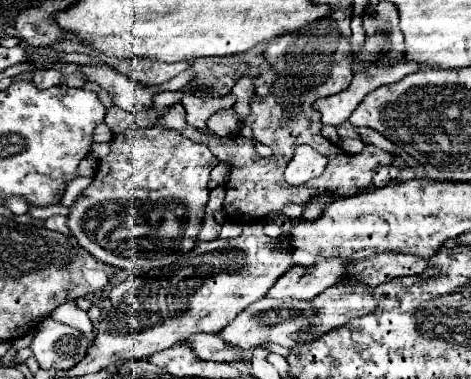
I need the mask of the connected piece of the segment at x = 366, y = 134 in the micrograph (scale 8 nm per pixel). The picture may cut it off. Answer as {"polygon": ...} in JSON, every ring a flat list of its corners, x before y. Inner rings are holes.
{"polygon":[[356,128,356,132,360,134,360,140,362,140,364,144,374,144,374,146,386,150,386,152,392,152,392,150,394,150,394,144,392,144,390,140,382,138,382,136,380,136,378,132,374,132,372,128]]}

